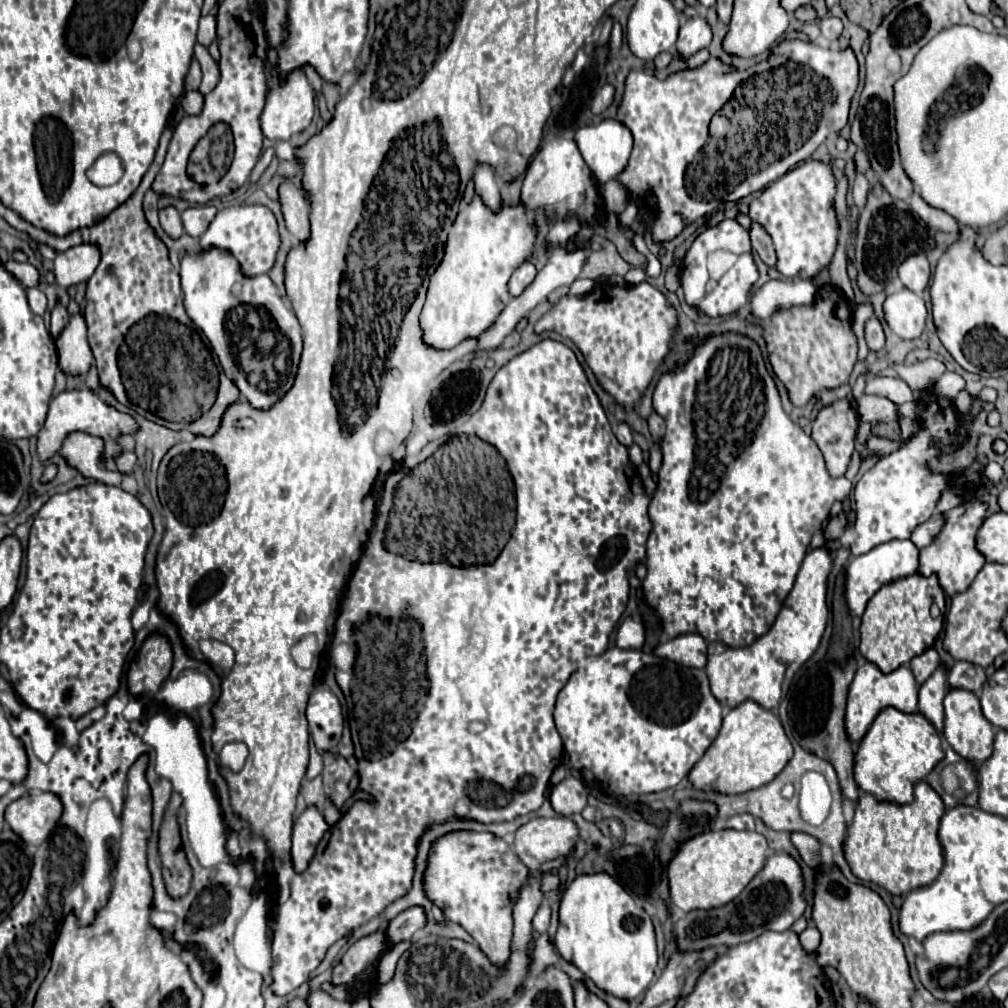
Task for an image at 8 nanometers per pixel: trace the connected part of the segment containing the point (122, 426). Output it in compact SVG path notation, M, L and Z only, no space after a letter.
M72 390L72 392L58 394L50 402L50 412L48 412L46 424L38 434L38 454L40 454L42 462L52 458L60 448L60 440L66 440L66 436L70 432L88 432L88 434L98 436L98 438L116 438L120 432L132 434L134 430L136 430L136 422L132 420L132 416L106 406L90 390Z

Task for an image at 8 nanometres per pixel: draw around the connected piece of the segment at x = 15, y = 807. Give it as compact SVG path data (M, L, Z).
M42 792L38 796L22 796L12 802L4 818L10 828L24 840L24 844L40 846L56 822L62 816L62 802L52 792Z

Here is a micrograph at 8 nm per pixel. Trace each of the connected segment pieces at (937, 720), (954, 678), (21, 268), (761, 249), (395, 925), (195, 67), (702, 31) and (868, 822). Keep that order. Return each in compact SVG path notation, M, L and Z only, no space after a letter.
M938 668L920 686L918 710L934 724L934 728L940 734L942 734L942 728L944 728L944 708L942 708L944 696L946 696L946 672L944 672L944 668Z
M956 662L948 672L948 686L950 688L966 688L966 690L980 690L986 682L986 674L982 668L970 662Z
M6 262L4 265L24 286L38 286L40 274L38 274L38 270L33 265L26 262Z
M752 222L752 226L750 226L750 240L752 240L752 248L756 248L758 256L768 266L774 266L776 264L776 252L774 252L770 234L758 222Z
M408 908L402 914L398 914L394 920L386 926L386 952L404 940L410 940L416 930L420 930L426 924L426 916L422 908Z
M194 58L192 64L190 64L188 74L186 74L186 90L196 90L196 88L200 86L200 80L202 80L200 64L198 64L198 60Z
M694 16L694 18L688 18L684 22L684 26L680 28L680 34L678 34L678 40L676 40L676 52L684 58L696 54L698 50L706 48L712 40L712 30L708 26L708 22L700 16Z
M924 780L916 784L914 800L908 804L880 802L870 794L862 794L842 844L846 862L860 880L874 882L892 894L906 894L914 888L928 886L944 866L944 854L938 840L938 826L944 812L946 806L942 798Z

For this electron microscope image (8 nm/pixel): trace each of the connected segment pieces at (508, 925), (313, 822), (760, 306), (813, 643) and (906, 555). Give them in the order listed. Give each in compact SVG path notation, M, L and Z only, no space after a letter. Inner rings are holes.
M456 830L440 836L428 852L428 866L422 876L422 888L428 900L434 906L442 908L446 920L460 924L474 942L484 950L484 954L494 964L504 964L510 958L510 942L512 942L512 906L518 900L518 892L528 878L528 868L518 860L512 852L510 844L504 838L498 838L490 832L474 832L474 830Z
M314 806L306 808L298 822L294 824L294 832L292 832L292 848L290 848L290 856L292 856L292 866L296 872L304 872L308 862L312 860L316 846L320 842L320 838L324 836L324 832L330 826L326 824L324 816L320 810L316 810Z
M770 280L750 298L754 316L768 320L774 310L812 304L818 288L810 280Z
M818 548L814 552L808 552L776 622L764 636L760 636L754 644L736 650L724 646L722 642L708 644L708 662L704 670L710 680L710 690L720 704L734 708L744 700L754 700L766 710L778 708L780 700L790 688L792 676L816 652L824 634L828 622L826 580L830 568L832 554L828 550Z
M890 540L886 544L878 544L878 548L872 548L862 556L856 556L846 568L846 600L848 600L850 612L856 616L862 616L868 600L884 584L896 578L914 574L916 570L918 570L918 548L912 544L912 540Z

